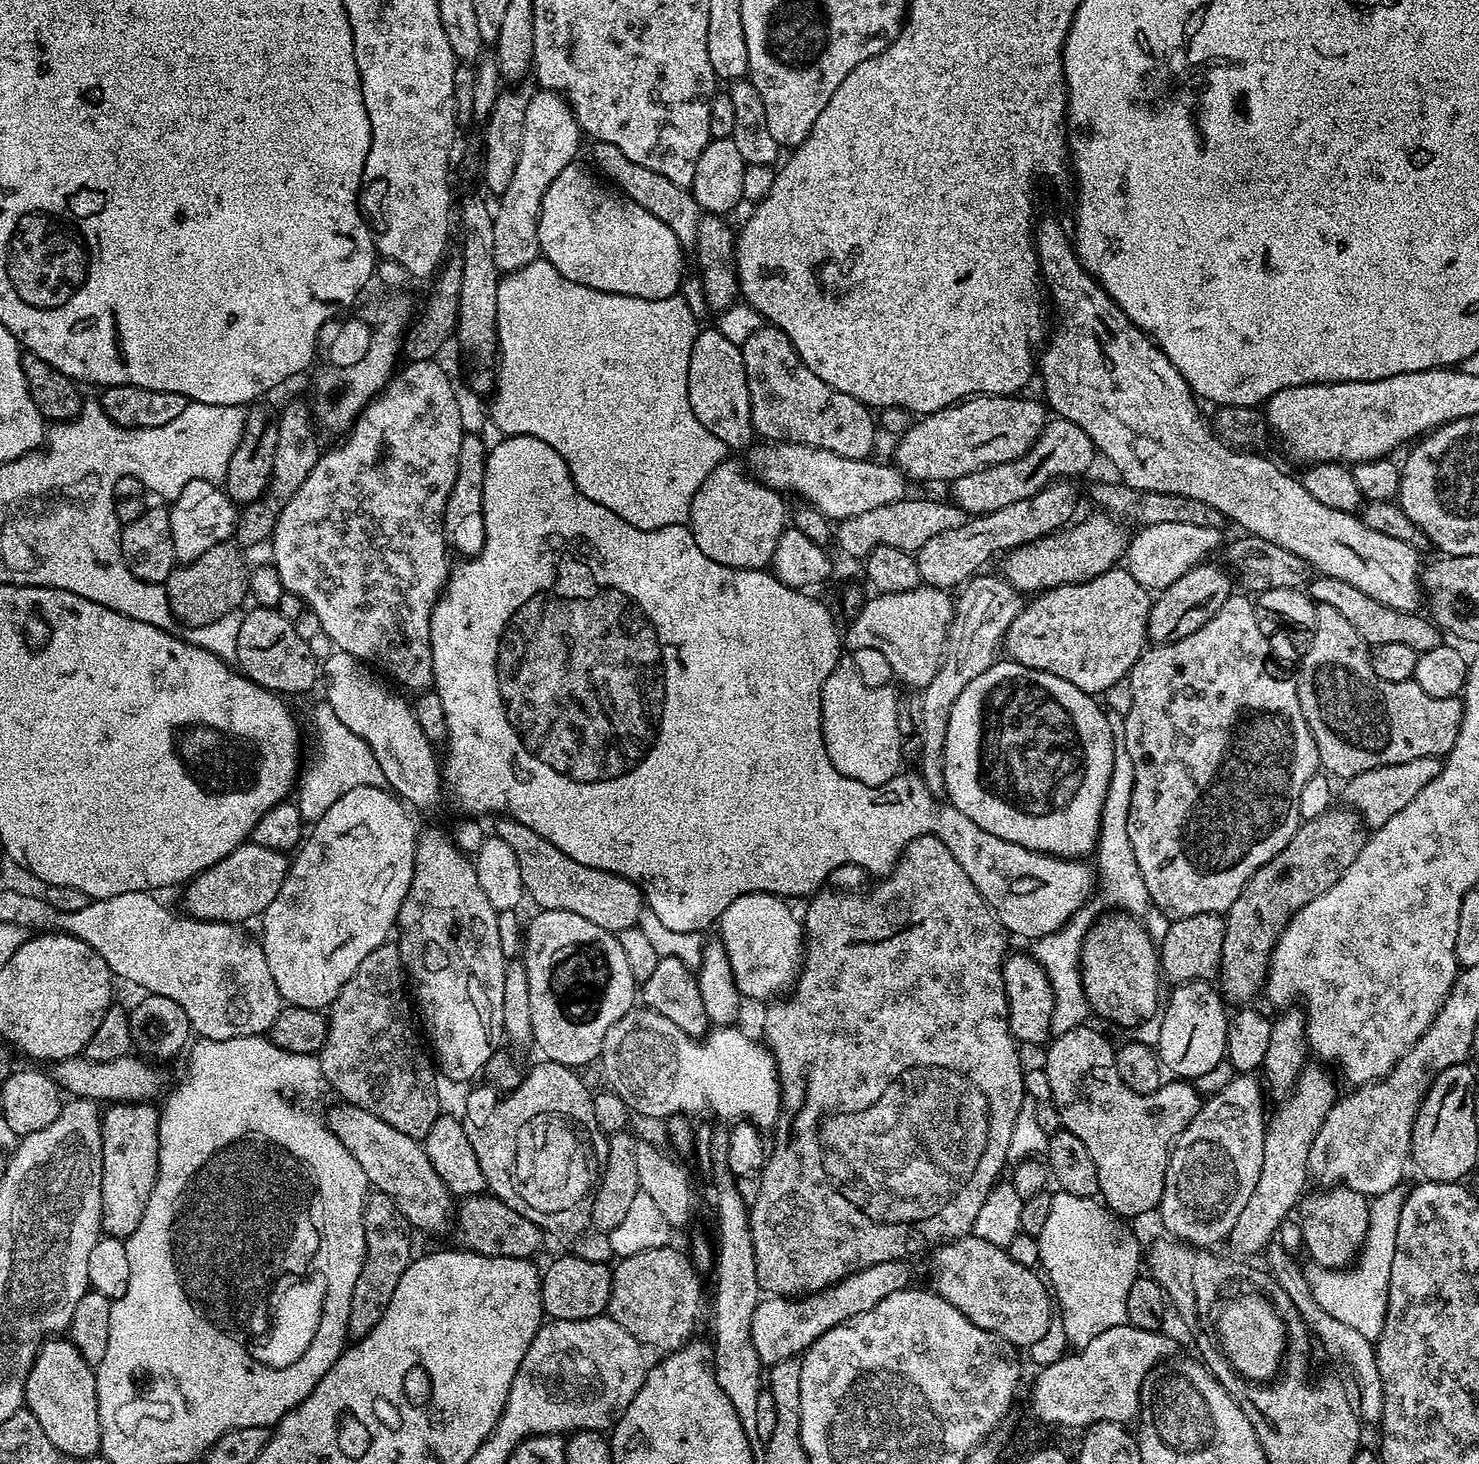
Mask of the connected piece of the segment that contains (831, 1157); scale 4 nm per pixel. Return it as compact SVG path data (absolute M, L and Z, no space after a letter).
M939 835L919 836L906 846L904 853L900 855L900 860L893 868L889 876L883 877L869 892L864 892L859 896L856 892L828 892L821 891L813 895L807 901L808 909L802 912L802 927L804 929L804 963L800 969L800 974L796 978L794 991L791 993L792 1000L780 998L767 1005L768 1013L764 1016L764 1036L766 1047L776 1059L776 1071L780 1078L780 1091L785 1101L792 1100L795 1096L800 1096L800 1109L796 1112L796 1117L792 1120L792 1137L777 1150L765 1159L762 1171L759 1173L760 1189L756 1192L756 1201L750 1204L751 1218L749 1226L752 1230L754 1244L754 1258L757 1259L757 1276L761 1289L765 1293L773 1296L786 1296L789 1298L799 1298L809 1296L815 1292L822 1292L826 1288L832 1287L840 1280L845 1280L847 1276L854 1275L855 1272L866 1270L870 1266L878 1266L878 1262L890 1262L891 1260L904 1260L911 1254L912 1248L908 1245L908 1231L916 1235L916 1244L924 1248L928 1240L932 1246L949 1243L959 1240L960 1237L969 1235L974 1226L974 1218L978 1218L978 1210L982 1210L982 1202L986 1202L986 1194L1001 1179L1000 1171L1004 1164L1009 1163L1008 1151L1010 1150L1010 1134L1014 1130L1014 1122L1018 1118L1018 1110L1022 1102L1026 1099L1024 1090L1025 1065L1020 1065L1020 1052L1018 1041L1011 1032L1008 1031L1008 995L1004 989L1004 938L1006 931L996 919L990 905L983 900L982 894L975 888L974 883L966 876L965 870L958 864L954 854L940 841Z

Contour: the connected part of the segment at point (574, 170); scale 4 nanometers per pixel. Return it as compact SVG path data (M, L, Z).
M566 165L542 198L538 218L540 256L563 278L594 290L642 299L677 295L681 291L686 252L674 238L674 230L654 218L650 210L578 165Z

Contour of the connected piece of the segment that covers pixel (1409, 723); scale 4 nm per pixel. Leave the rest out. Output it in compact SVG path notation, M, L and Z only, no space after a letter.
M1325 604L1316 605L1314 634L1303 652L1304 657L1300 660L1300 673L1295 673L1294 676L1296 693L1298 694L1298 702L1302 706L1302 718L1306 718L1306 726L1310 726L1310 734L1318 746L1320 767L1329 777L1337 778L1336 776L1341 776L1341 781L1347 782L1353 776L1362 774L1366 770L1374 770L1378 766L1394 766L1398 762L1410 762L1414 758L1430 758L1431 756L1443 758L1454 746L1454 742L1458 738L1458 730L1462 726L1463 703L1454 696L1450 698L1430 698L1430 694L1426 694L1426 690L1422 690L1422 686L1418 686L1413 679L1406 682L1386 682L1382 678L1378 678L1370 670L1369 645L1364 643L1364 639L1360 637L1358 630L1354 630L1354 626L1350 626L1350 622L1346 622L1346 618L1342 618L1342 614L1338 614L1338 610L1333 610L1332 607Z

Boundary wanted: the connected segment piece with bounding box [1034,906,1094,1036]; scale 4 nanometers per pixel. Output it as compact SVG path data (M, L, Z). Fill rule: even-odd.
M1088 906L1081 908L1080 911L1074 913L1065 927L1037 939L1034 944L1036 946L1034 949L1036 960L1044 967L1044 973L1048 976L1052 987L1054 1010L1052 1011L1050 1028L1056 1036L1081 1027L1087 1021L1084 1019L1090 1016L1090 1007L1083 990L1083 979L1080 976L1080 951L1084 938L1094 923L1094 915L1092 916L1090 908Z

